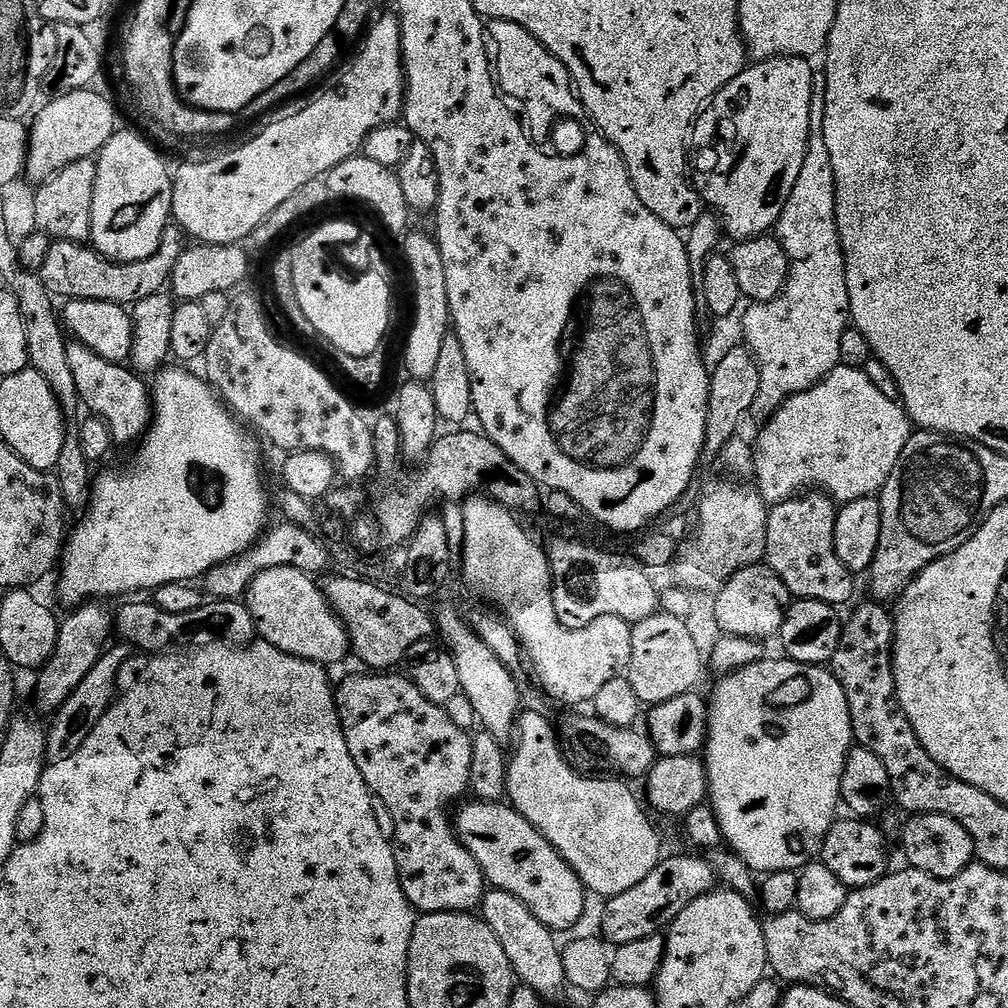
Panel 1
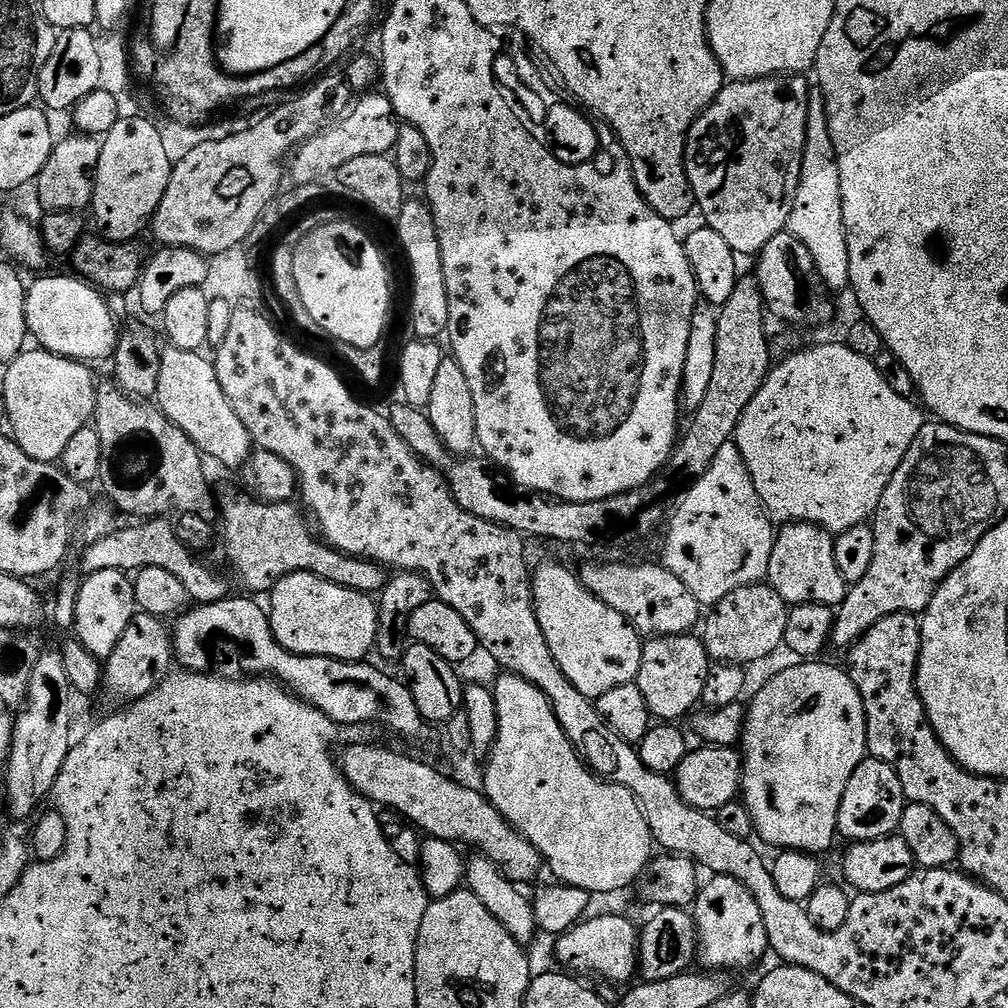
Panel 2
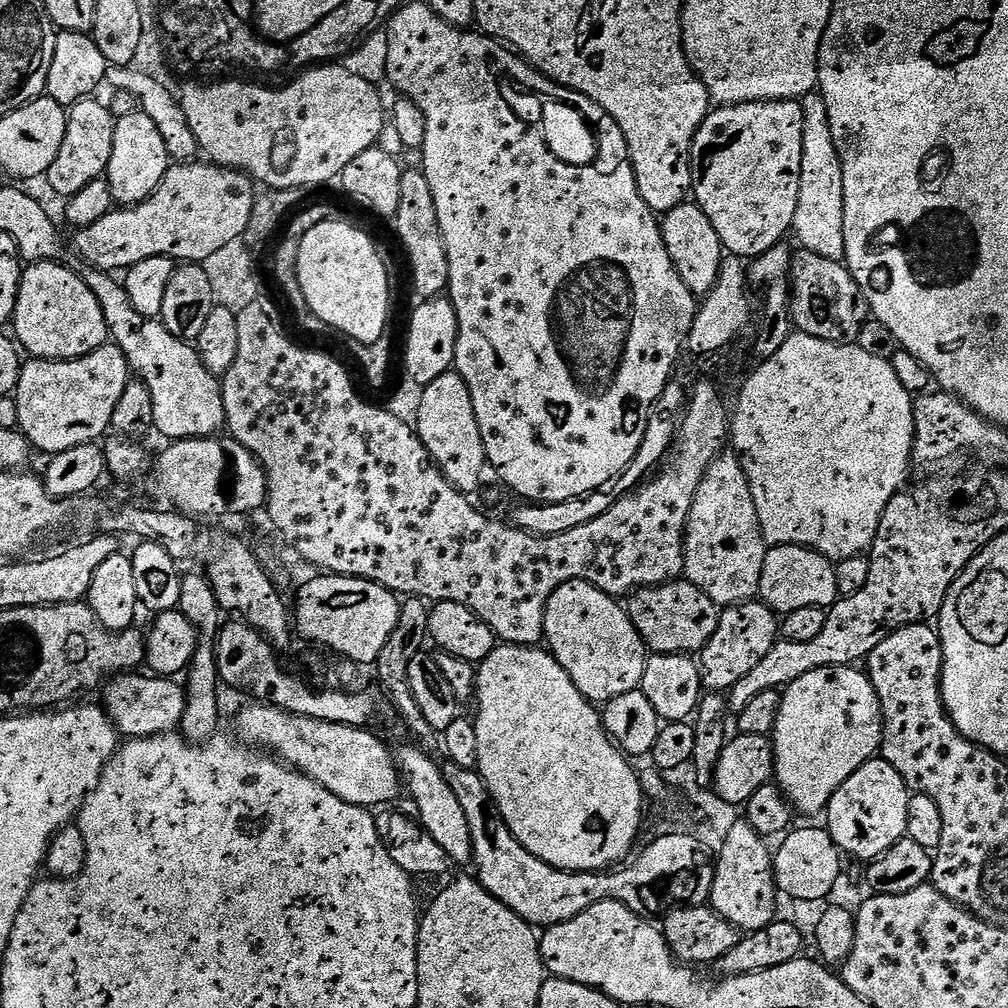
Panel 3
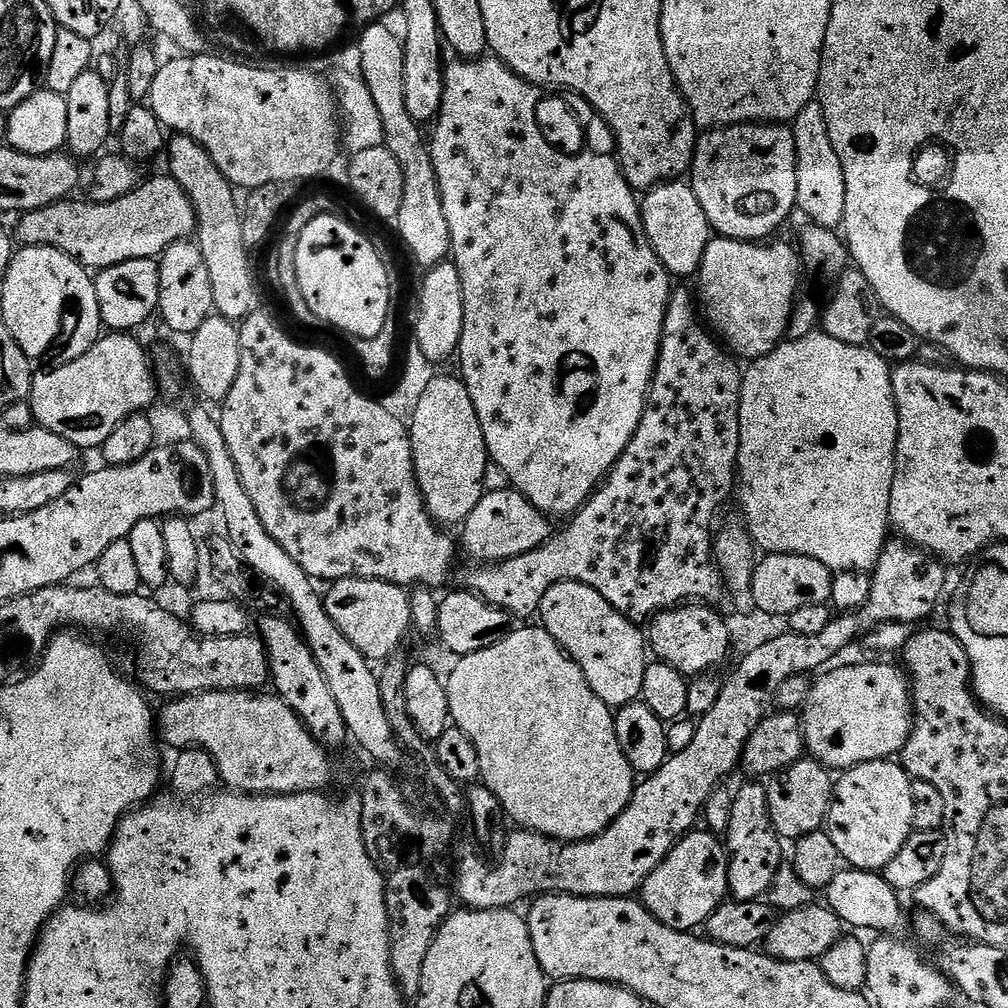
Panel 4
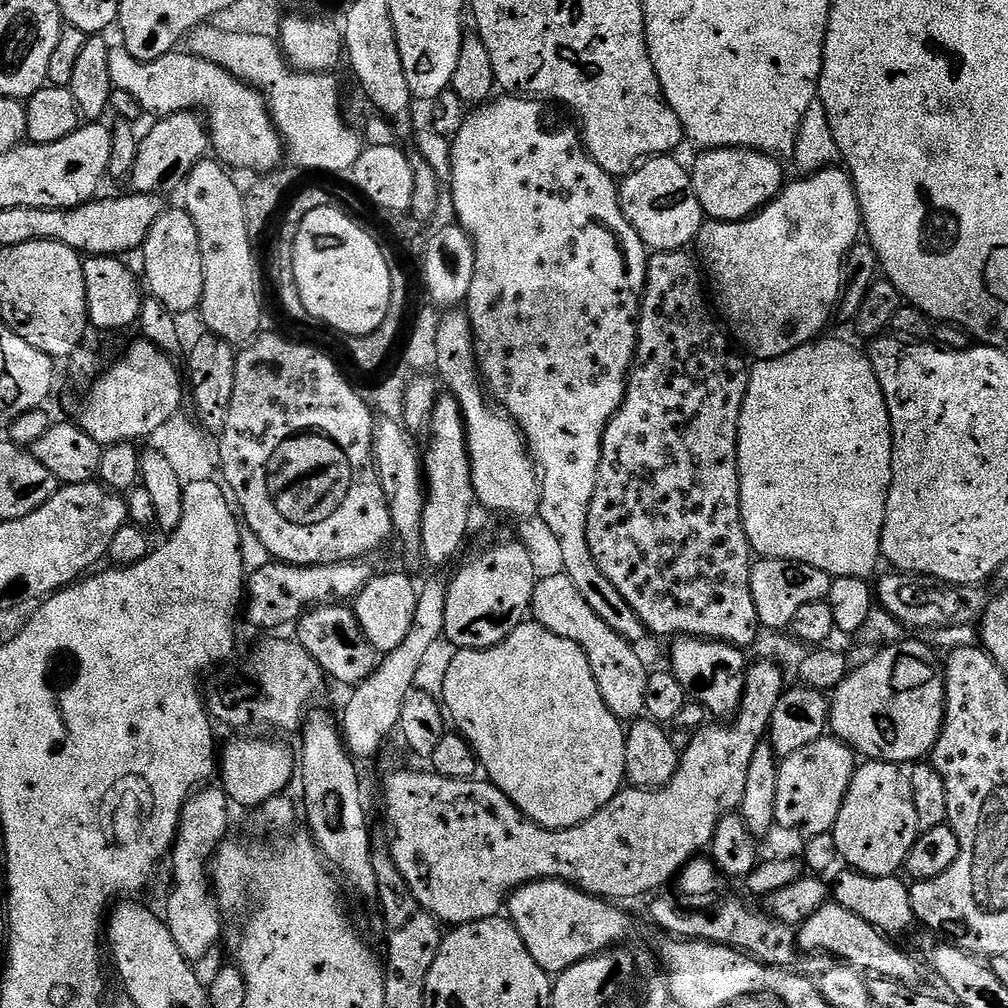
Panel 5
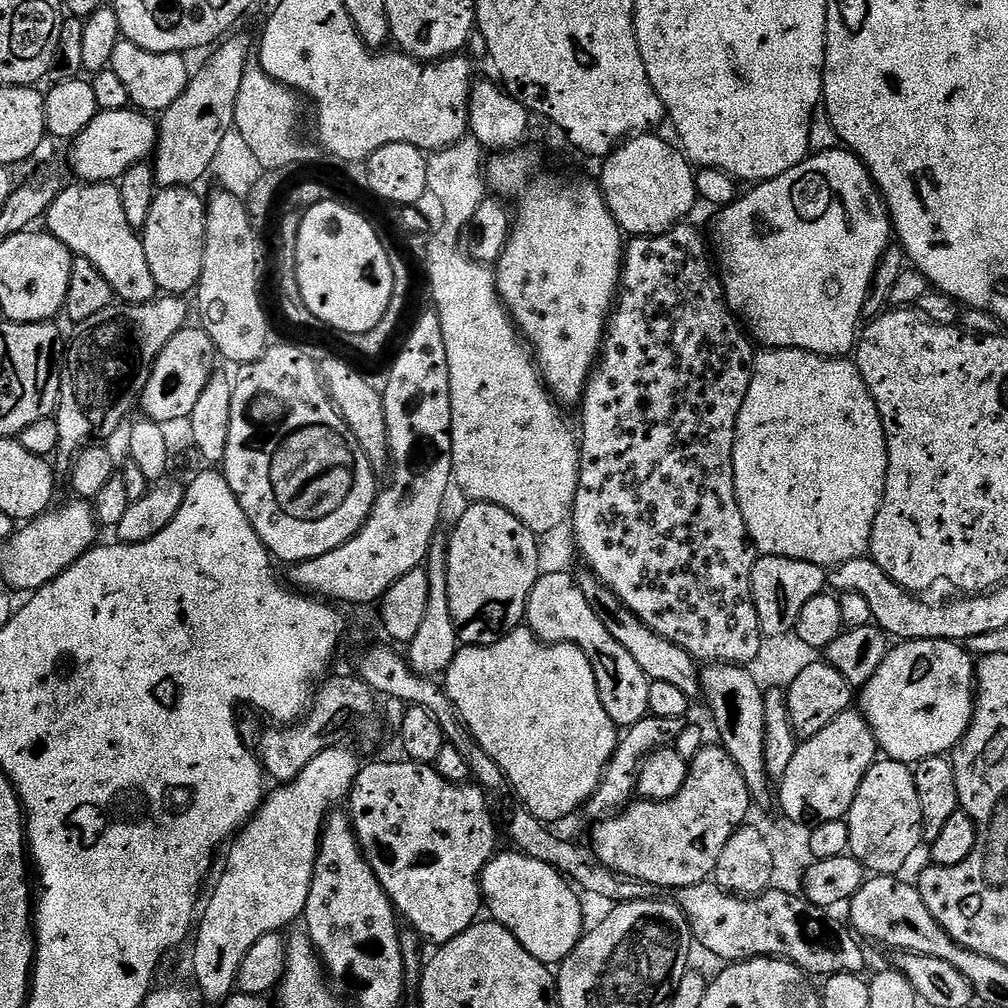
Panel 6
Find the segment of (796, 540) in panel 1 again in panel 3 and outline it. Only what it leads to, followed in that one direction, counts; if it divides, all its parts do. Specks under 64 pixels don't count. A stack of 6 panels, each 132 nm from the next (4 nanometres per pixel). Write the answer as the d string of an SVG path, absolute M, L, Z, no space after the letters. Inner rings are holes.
M777 544L769 547L765 554L765 564L762 566L758 596L777 614L802 610L806 606L827 610L840 596L836 565L814 549L804 548L800 544Z

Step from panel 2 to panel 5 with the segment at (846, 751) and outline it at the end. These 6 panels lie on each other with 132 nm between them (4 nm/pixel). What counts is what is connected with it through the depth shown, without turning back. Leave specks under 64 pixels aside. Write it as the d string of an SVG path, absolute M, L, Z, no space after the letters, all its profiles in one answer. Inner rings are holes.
M901 638L879 651L861 668L853 667L831 693L828 728L831 735L869 761L908 766L931 753L944 725L942 660L936 657L937 649L920 638Z

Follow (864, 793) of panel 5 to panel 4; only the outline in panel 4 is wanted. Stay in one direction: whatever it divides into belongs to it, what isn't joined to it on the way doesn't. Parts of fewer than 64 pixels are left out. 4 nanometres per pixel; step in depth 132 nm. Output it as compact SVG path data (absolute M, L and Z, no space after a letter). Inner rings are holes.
M891 759L875 760L859 764L847 769L844 776L835 781L832 789L832 805L828 807L828 819L826 831L830 842L838 850L841 861L845 865L859 868L862 872L880 872L902 850L902 846L908 841L914 829L914 805L910 798L912 789L912 777L904 771L904 767Z

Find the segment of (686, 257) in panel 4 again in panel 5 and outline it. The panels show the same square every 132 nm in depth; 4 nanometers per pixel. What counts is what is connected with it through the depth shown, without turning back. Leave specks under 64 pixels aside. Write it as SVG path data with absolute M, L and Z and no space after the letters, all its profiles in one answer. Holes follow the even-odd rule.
M675 155L651 157L632 169L619 181L620 209L622 214L634 226L638 238L642 238L645 248L652 252L679 252L687 249L695 241L706 219L702 206L696 197L692 178L687 167L676 161Z

